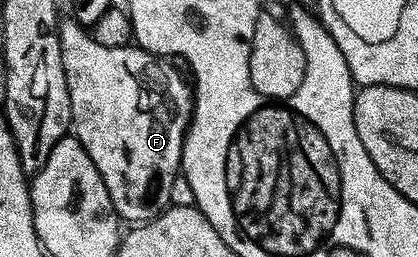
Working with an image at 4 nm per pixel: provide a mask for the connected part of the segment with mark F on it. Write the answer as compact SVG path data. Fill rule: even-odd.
M71 18L60 21L60 45L70 90L71 131L82 142L86 154L94 158L94 166L98 166L98 174L102 174L106 190L110 190L117 216L128 226L157 220L171 201L172 187L182 172L184 139L188 136L194 115L193 85L186 76L184 81L183 74L172 65L175 63L153 56L139 46L111 48L108 44L99 44L89 29Z

